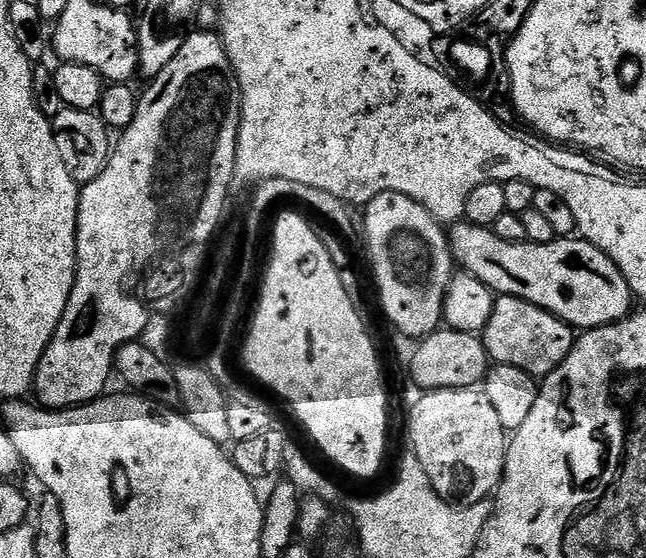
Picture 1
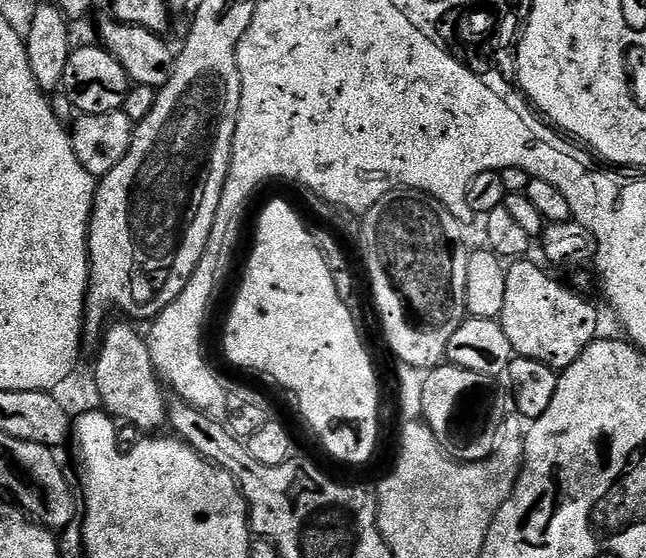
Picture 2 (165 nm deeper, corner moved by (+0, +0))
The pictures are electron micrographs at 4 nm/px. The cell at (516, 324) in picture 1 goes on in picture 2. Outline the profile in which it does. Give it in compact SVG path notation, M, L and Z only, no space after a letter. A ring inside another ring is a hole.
M521 258L515 262L507 265L508 273L506 274L506 299L502 306L502 314L500 315L500 325L502 330L506 330L506 338L510 338L510 346L513 353L516 356L525 356L526 358L534 358L538 362L542 362L546 366L555 368L557 370L563 370L568 368L577 358L582 354L582 350L586 350L586 346L590 346L592 341L597 339L598 333L596 332L600 328L600 312L587 300L584 296L579 296L576 292L571 292L564 284L559 284L554 277L548 272L543 272L536 264L531 264L531 259Z

